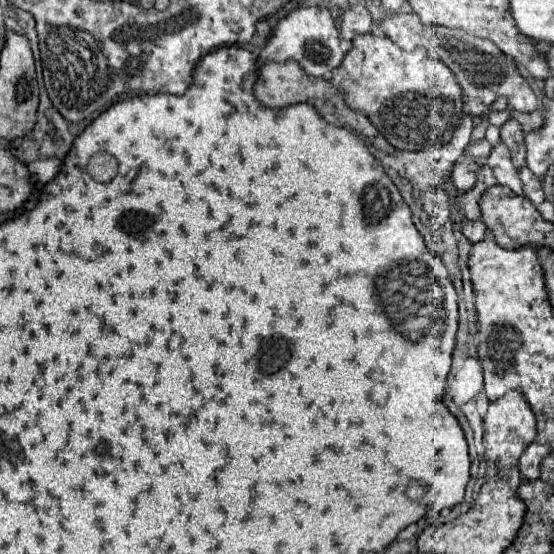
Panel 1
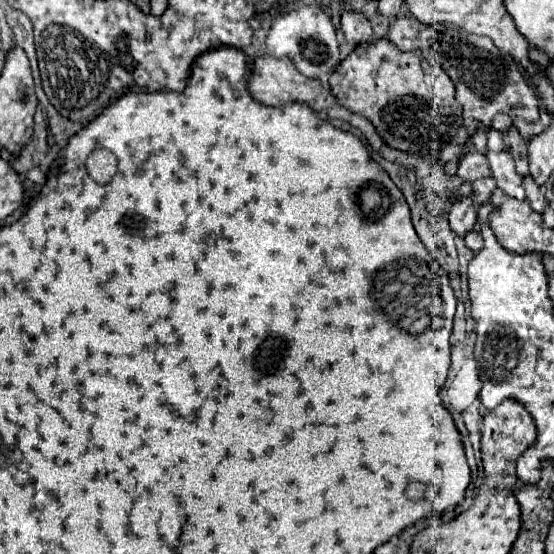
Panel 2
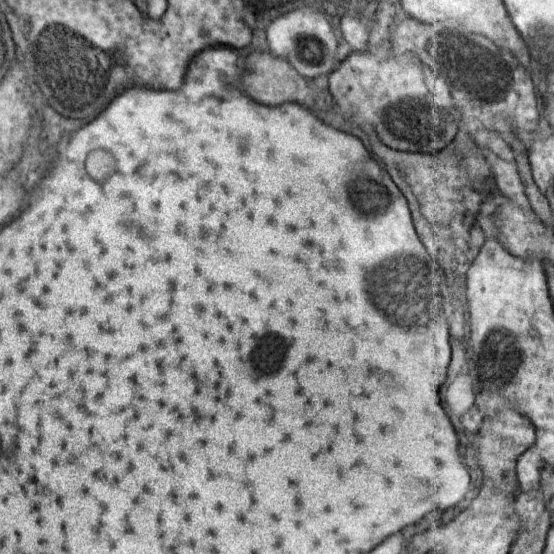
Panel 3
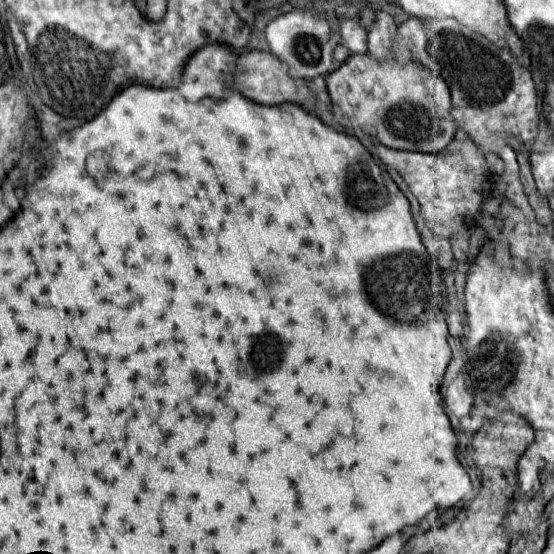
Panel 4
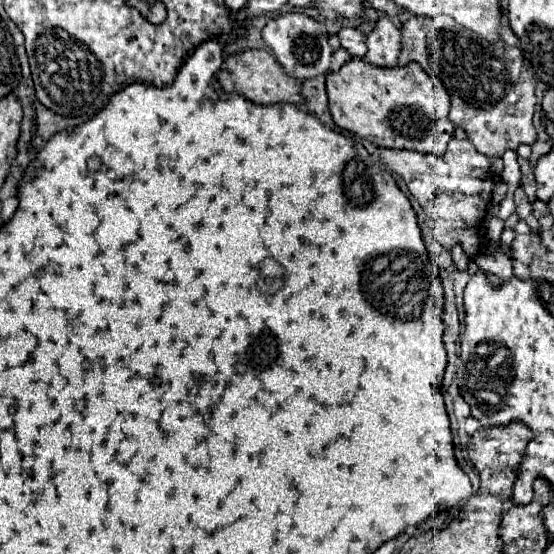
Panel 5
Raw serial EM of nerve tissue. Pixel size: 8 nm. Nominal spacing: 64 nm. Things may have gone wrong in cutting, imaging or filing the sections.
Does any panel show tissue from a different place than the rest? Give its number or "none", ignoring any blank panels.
none

